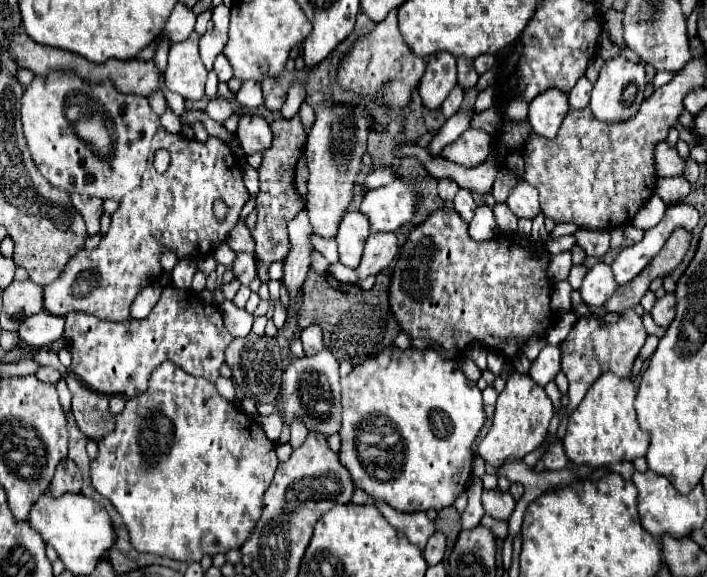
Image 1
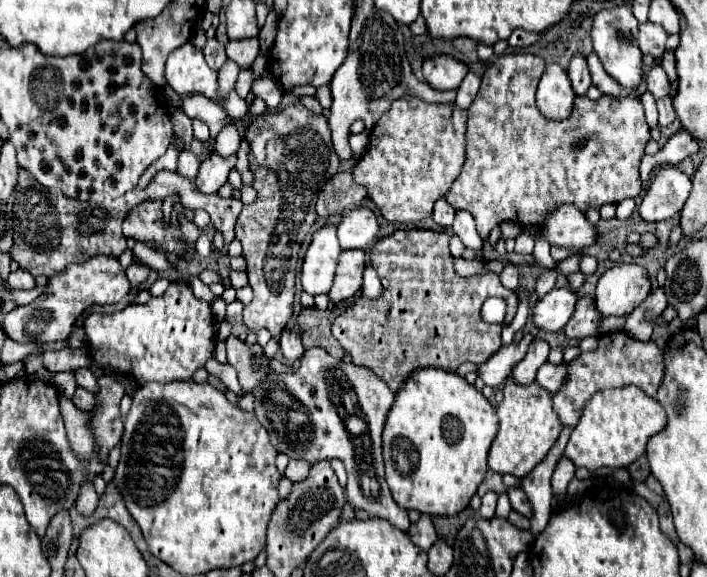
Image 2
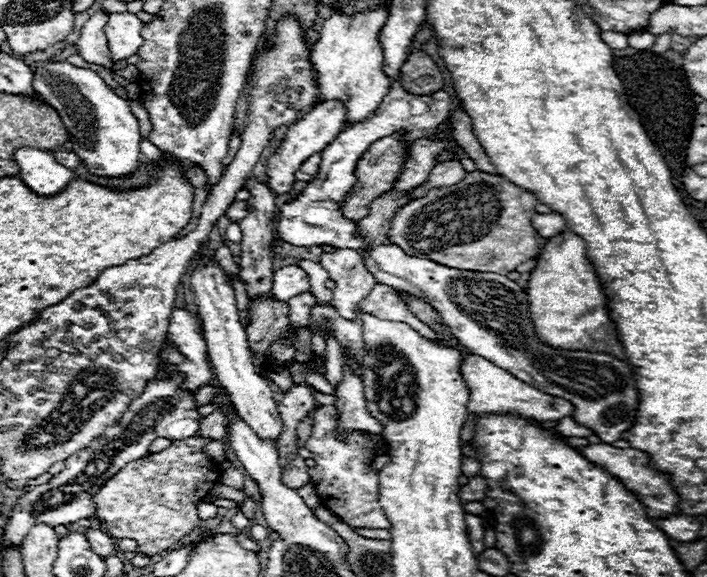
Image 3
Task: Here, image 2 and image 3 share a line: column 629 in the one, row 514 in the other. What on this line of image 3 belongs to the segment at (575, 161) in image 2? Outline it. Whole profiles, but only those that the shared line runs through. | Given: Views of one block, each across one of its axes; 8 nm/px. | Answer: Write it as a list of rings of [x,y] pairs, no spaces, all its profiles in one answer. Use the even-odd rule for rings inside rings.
[[[202,436],[176,440],[170,448],[126,464],[112,476],[112,480],[92,496],[96,516],[106,534],[116,540],[132,538],[138,542],[136,554],[156,556],[174,550],[186,534],[200,528],[202,520],[198,518],[198,504],[204,502],[222,476],[220,464],[204,452],[208,442],[210,438]]]

